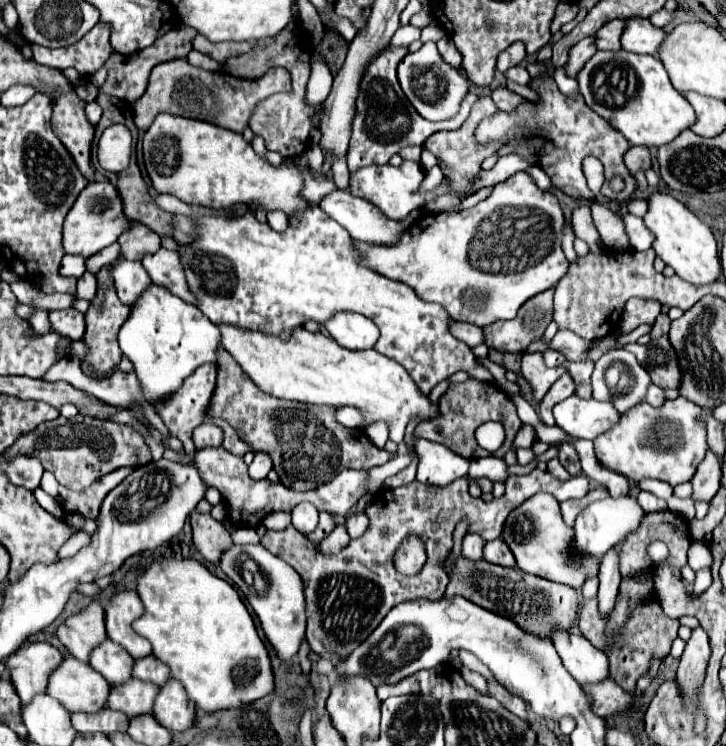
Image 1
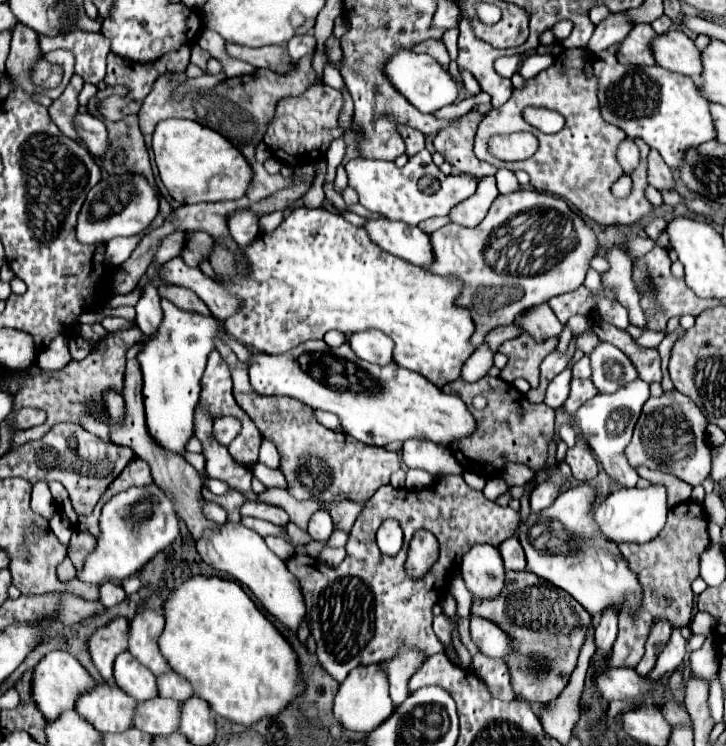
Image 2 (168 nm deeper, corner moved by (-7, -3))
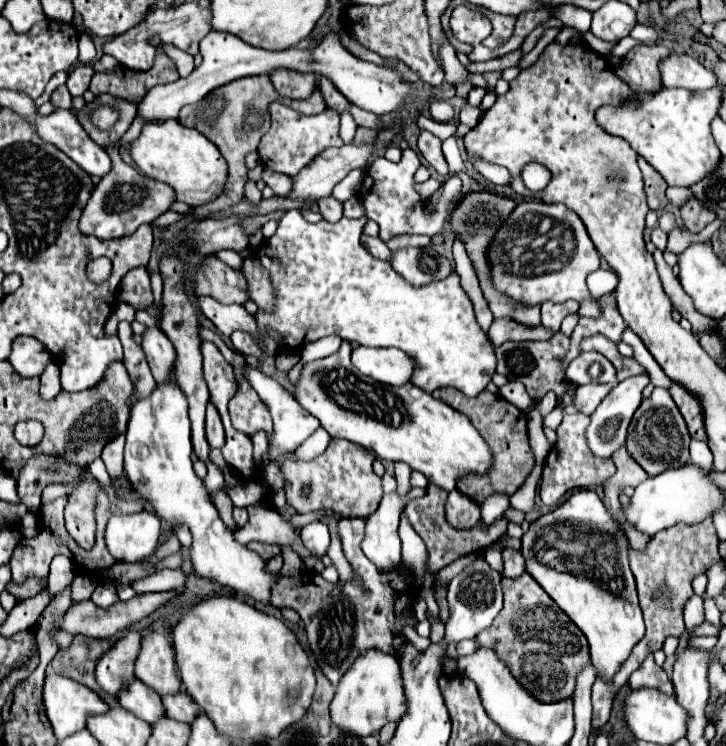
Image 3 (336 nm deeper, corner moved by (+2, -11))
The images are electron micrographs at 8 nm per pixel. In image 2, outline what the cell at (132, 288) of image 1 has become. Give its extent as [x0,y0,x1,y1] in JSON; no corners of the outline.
[136,284,162,336]

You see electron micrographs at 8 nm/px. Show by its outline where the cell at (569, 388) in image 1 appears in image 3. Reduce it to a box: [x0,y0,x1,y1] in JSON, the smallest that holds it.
[573,384,613,414]

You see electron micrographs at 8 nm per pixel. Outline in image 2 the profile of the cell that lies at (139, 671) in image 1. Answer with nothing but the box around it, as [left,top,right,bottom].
[158,672,194,702]

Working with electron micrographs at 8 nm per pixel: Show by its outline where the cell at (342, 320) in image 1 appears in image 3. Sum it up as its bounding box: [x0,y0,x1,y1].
[351,346,415,386]

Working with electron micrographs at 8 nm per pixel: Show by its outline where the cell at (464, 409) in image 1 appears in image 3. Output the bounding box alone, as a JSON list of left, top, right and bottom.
[433,388,535,502]

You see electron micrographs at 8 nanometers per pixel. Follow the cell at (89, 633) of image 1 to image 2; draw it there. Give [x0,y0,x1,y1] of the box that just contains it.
[90,618,130,684]

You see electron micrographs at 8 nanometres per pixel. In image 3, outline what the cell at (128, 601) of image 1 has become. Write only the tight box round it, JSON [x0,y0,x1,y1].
[135,630,181,694]

